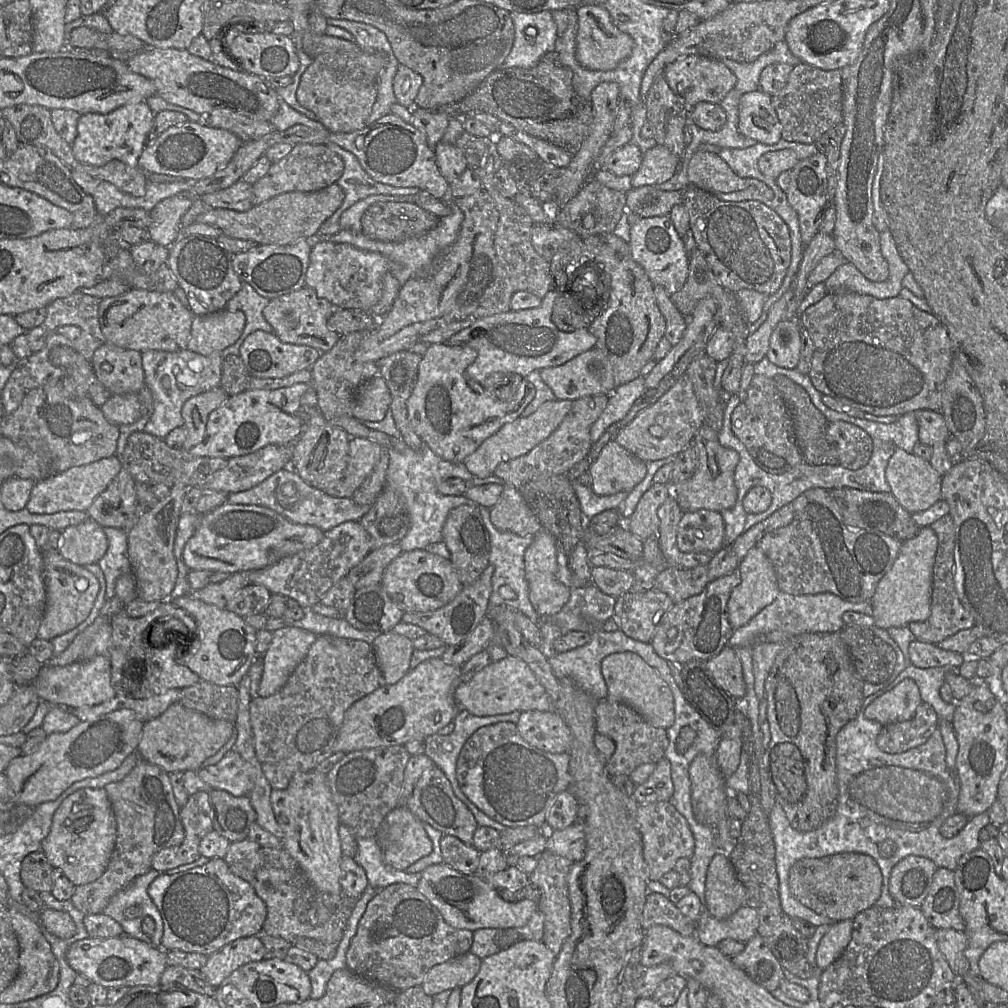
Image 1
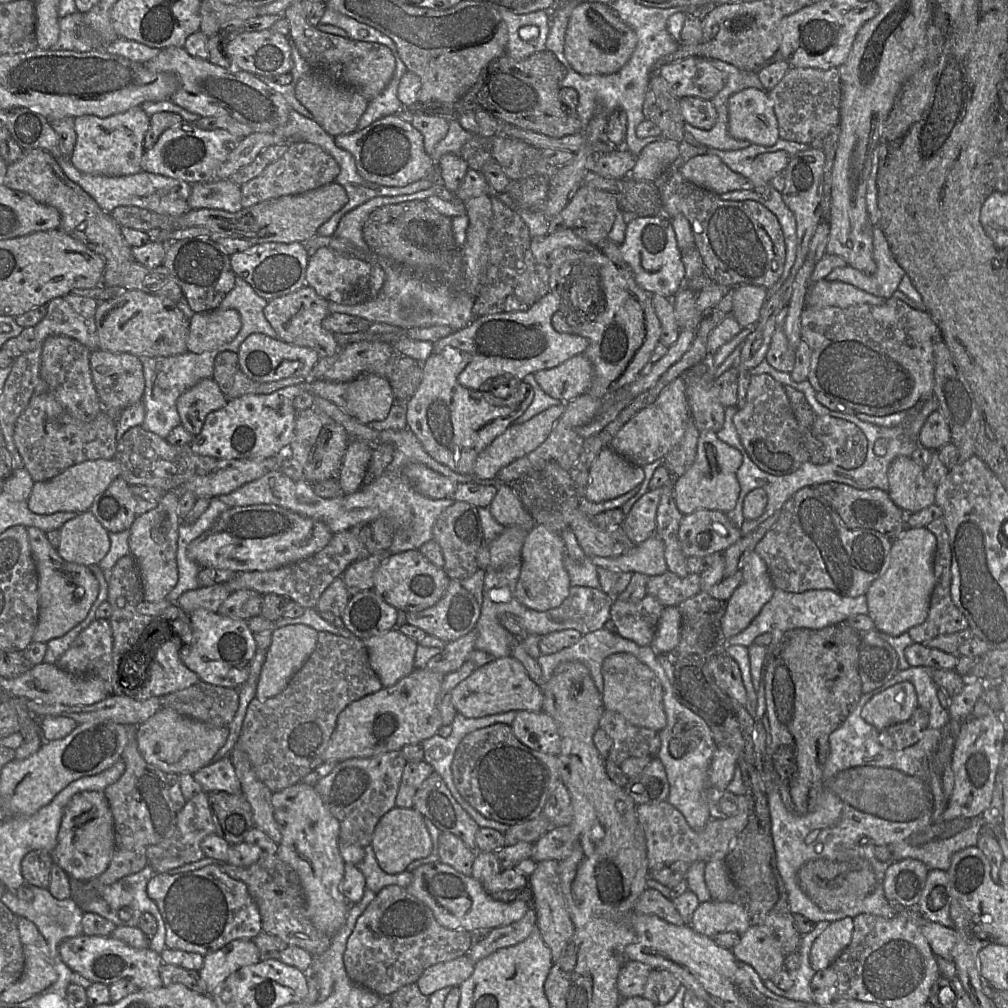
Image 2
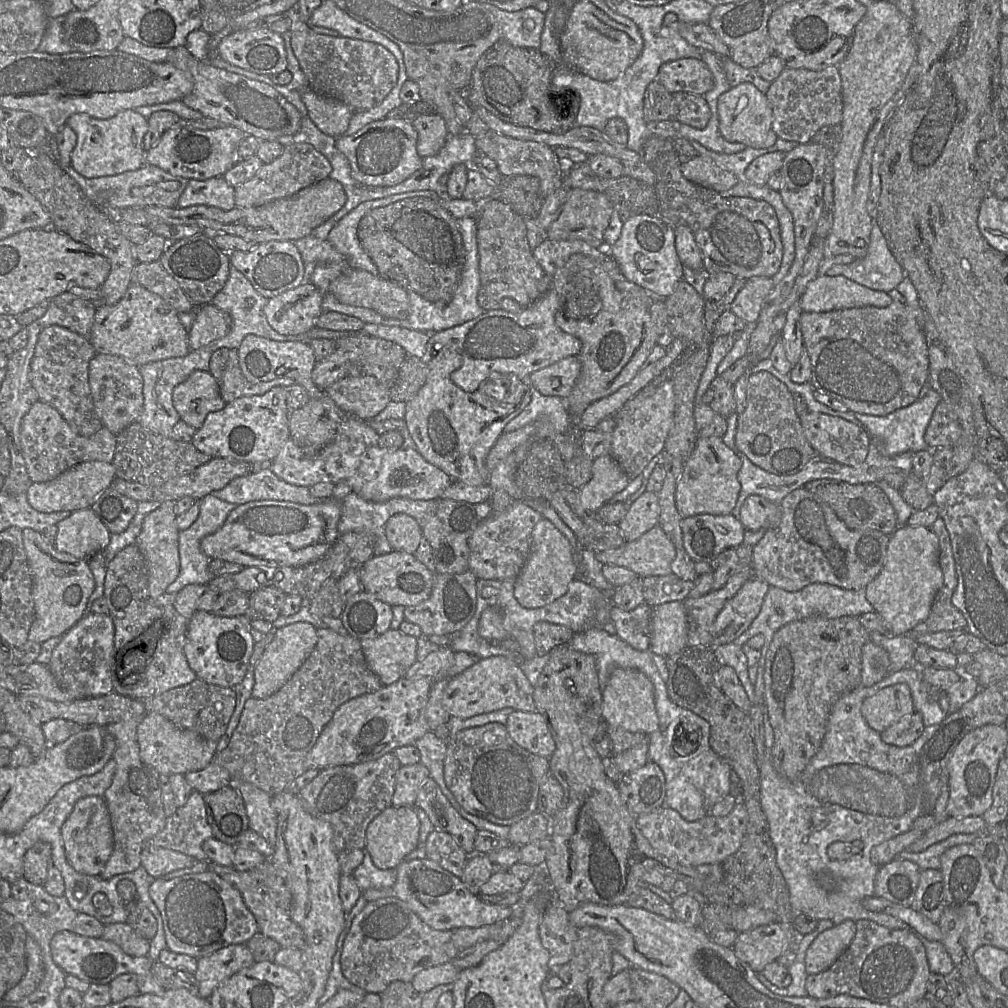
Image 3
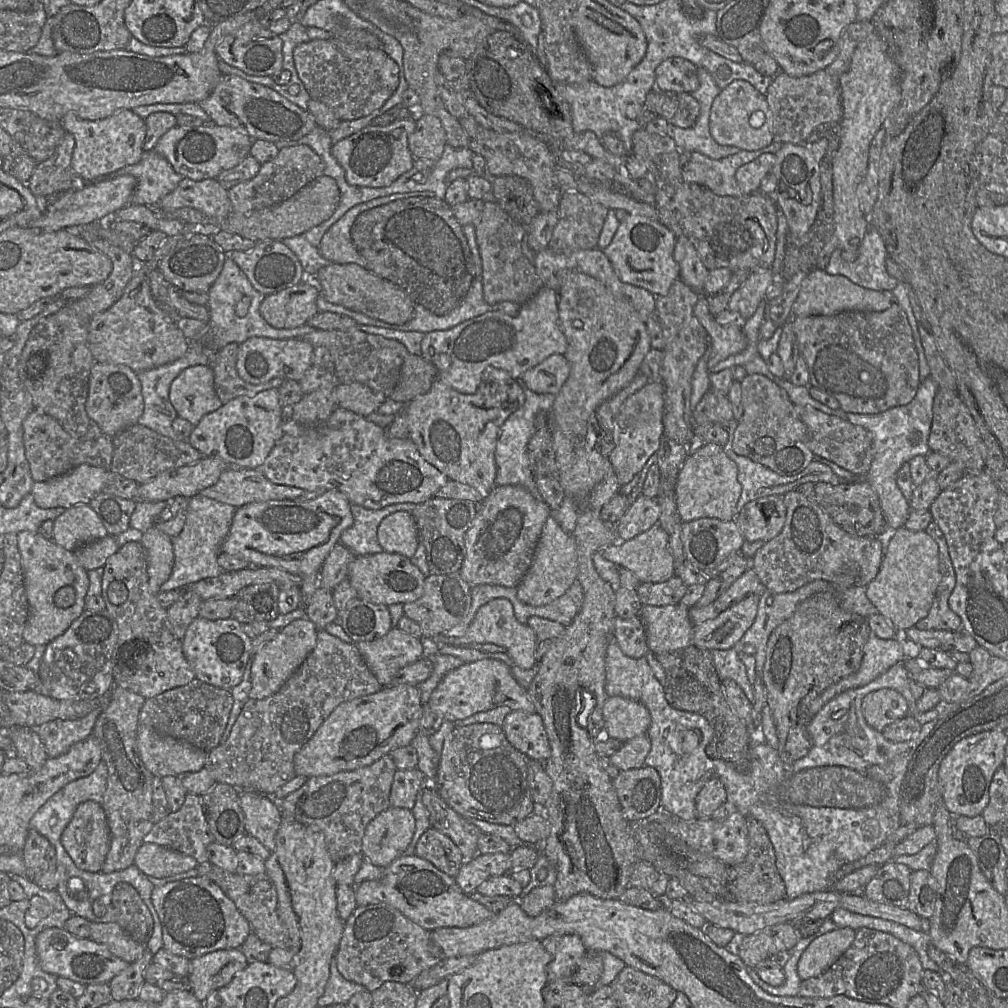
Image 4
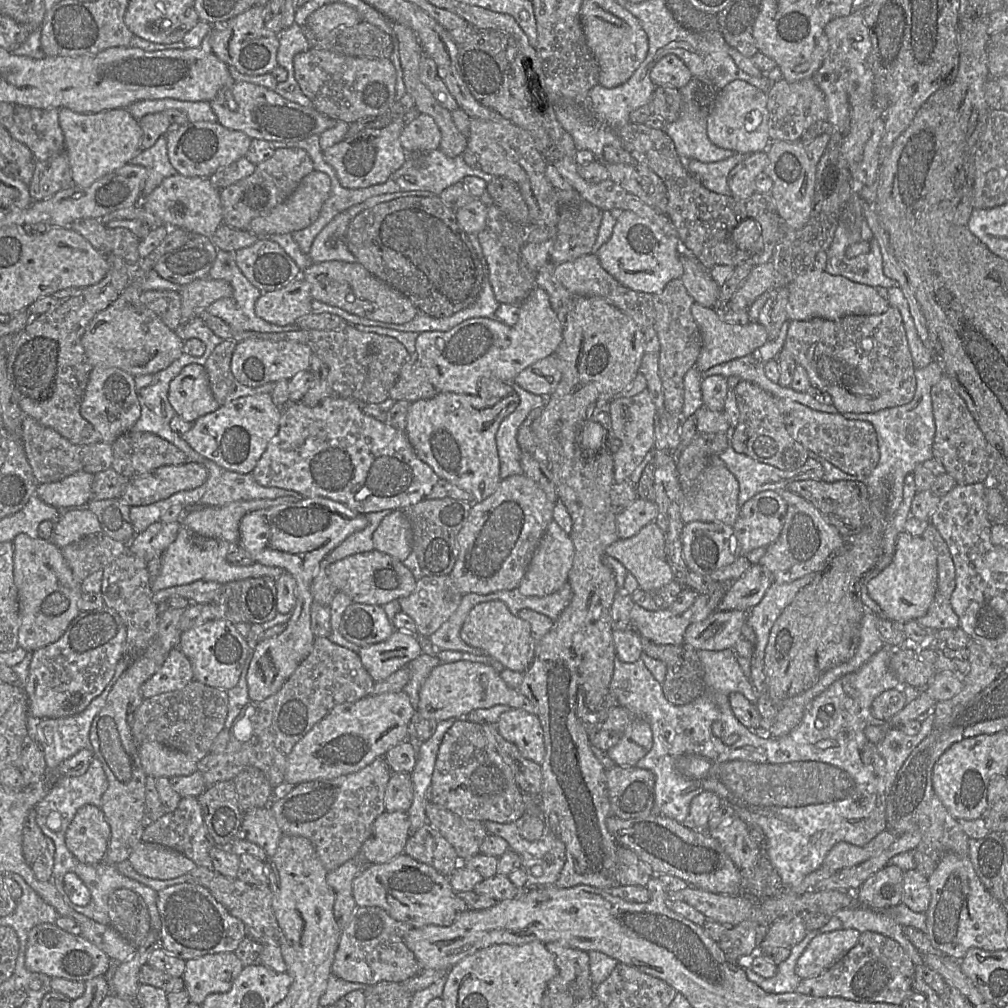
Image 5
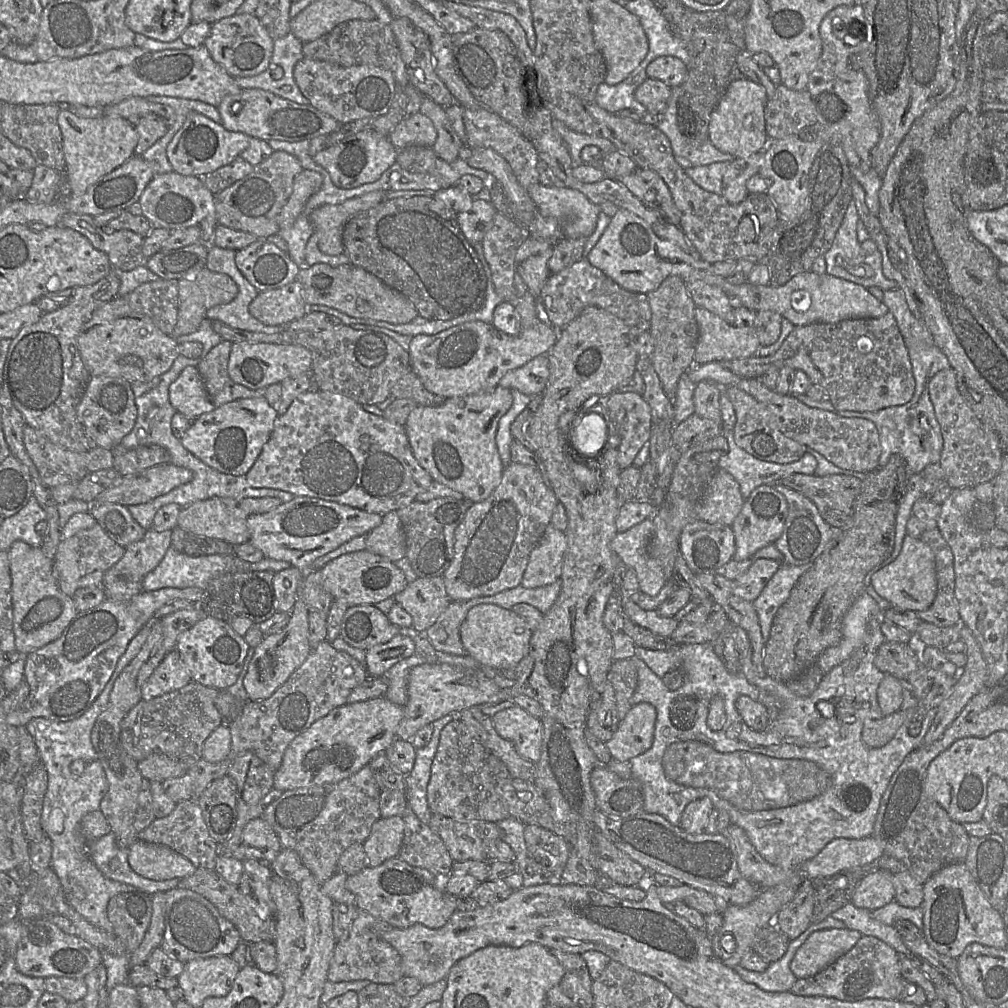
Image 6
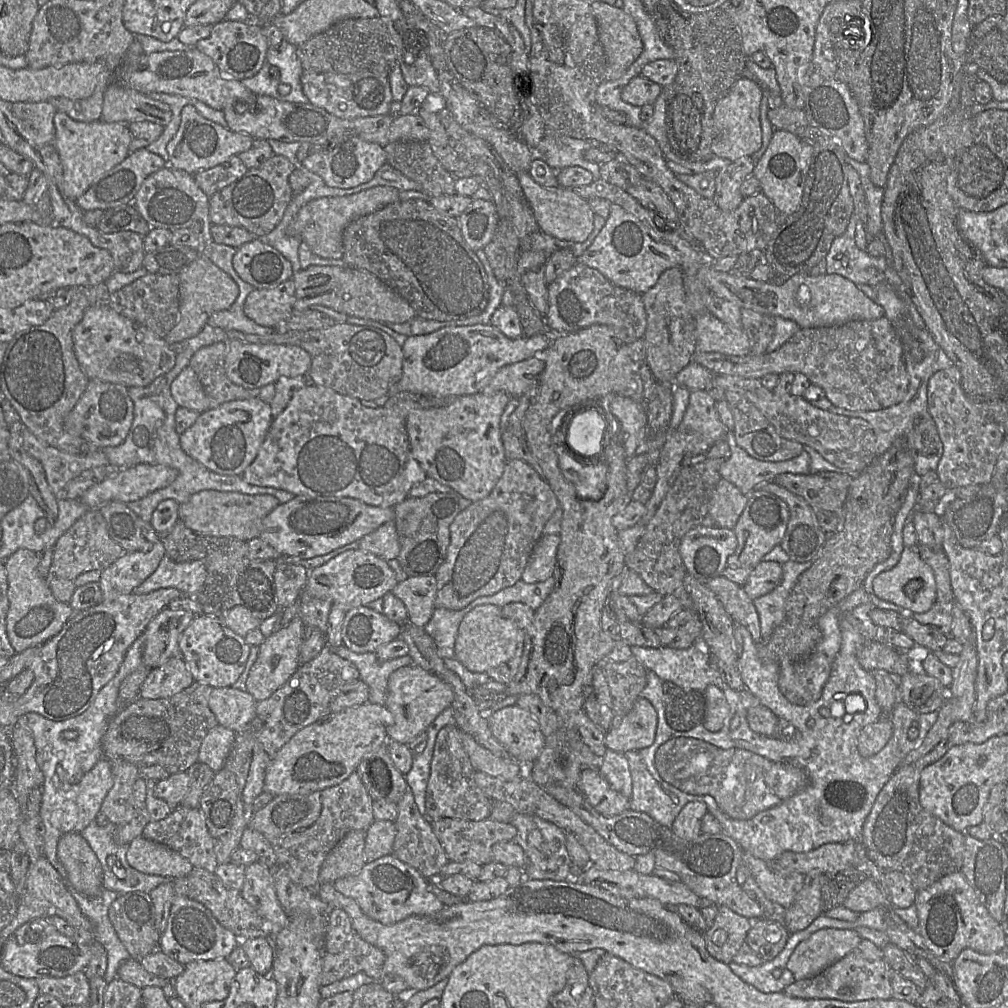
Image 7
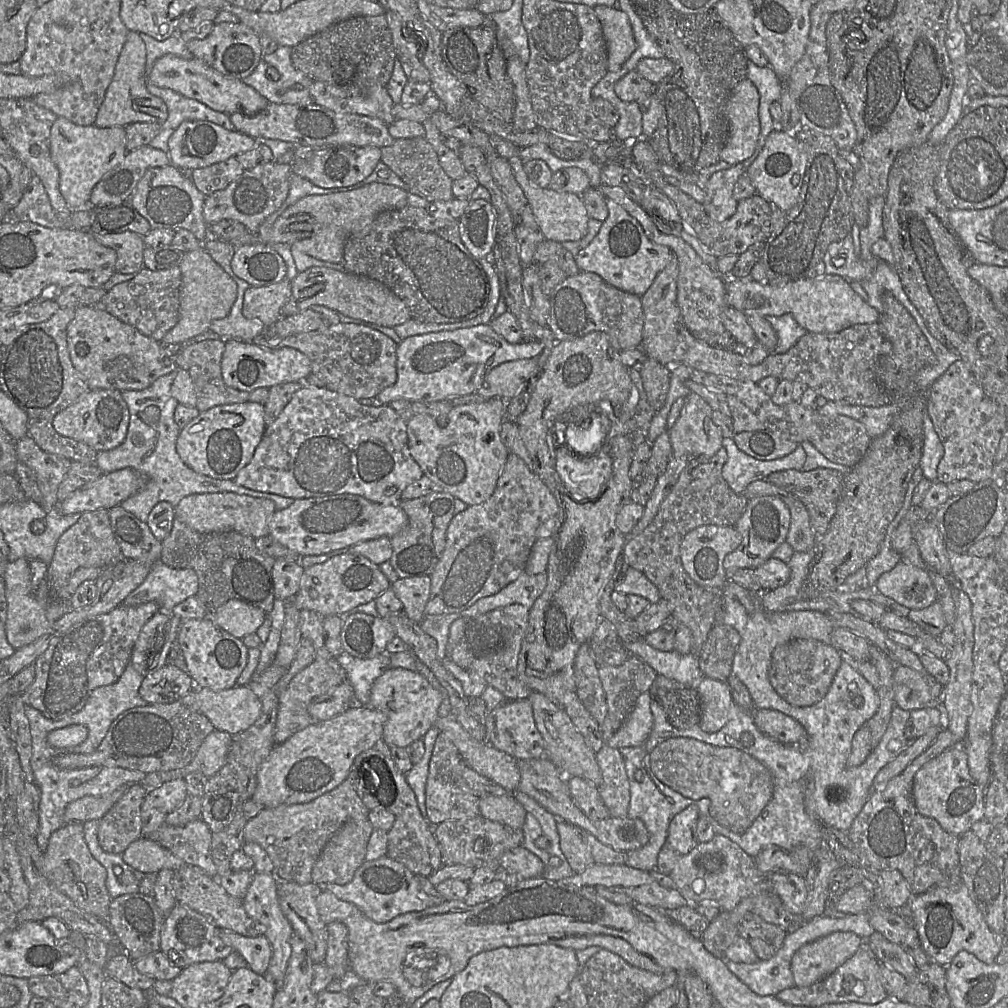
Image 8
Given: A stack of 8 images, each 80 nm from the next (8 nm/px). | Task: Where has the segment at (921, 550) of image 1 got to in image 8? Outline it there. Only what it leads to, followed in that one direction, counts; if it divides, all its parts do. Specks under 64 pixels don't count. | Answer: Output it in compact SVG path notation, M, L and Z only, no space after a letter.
M902 560L879 577L875 588L910 610L927 608L937 600L936 589L928 571Z

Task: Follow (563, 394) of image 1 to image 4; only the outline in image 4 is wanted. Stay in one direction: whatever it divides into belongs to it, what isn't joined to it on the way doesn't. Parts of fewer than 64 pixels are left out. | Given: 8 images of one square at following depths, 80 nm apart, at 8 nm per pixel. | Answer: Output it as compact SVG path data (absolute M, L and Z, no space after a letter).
M553 354L521 375L525 385L537 394L556 395L566 382L570 366L564 355Z

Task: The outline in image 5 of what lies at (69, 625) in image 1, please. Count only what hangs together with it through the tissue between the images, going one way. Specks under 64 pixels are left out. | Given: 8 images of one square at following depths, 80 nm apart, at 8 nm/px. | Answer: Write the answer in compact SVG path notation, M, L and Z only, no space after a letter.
M18 534L13 540L13 578L17 590L20 626L18 647L33 652L59 640L80 610L78 601L82 595L81 583L77 582L67 565L61 550L51 541L31 538L27 534Z

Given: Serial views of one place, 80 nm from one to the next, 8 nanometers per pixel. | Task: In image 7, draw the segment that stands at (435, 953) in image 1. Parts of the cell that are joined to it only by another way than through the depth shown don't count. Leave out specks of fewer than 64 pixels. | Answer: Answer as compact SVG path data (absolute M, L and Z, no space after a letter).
M353 933L338 953L324 953L320 985L325 986L358 972L364 972L376 981L384 976L386 955L382 949Z

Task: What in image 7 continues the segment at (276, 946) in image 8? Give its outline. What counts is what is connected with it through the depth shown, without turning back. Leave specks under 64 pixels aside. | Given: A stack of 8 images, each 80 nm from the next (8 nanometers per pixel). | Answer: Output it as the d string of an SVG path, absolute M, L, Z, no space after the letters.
M259 861L246 866L241 889L243 898L252 905L267 925L272 938L288 924L288 917L277 898L272 869Z

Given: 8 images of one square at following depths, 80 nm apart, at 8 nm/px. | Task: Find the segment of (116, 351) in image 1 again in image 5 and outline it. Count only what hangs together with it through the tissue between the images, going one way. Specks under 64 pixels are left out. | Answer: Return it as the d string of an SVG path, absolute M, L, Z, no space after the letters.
M92 367L80 413L99 432L101 441L112 445L119 436L133 427L141 415L134 377L119 368Z

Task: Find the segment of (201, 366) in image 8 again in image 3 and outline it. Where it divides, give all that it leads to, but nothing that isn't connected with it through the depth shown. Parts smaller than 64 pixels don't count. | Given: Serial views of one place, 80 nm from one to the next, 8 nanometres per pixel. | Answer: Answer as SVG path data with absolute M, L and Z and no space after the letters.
M230 349L224 374L219 381L220 393L226 403L242 396L263 395L273 387L282 386L287 388L295 383L289 377L280 377L261 383L248 381L240 368L237 349Z

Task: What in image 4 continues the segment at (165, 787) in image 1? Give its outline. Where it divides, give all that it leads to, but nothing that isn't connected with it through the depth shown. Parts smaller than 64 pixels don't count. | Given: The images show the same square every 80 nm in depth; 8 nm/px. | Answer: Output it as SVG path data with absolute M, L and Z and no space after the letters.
M113 686L108 704L97 717L92 732L108 768L107 788L102 802L111 831L110 849L101 870L106 874L134 865L144 837L155 824L152 803L154 775L143 764L137 747L139 713L144 702L145 698L141 695Z

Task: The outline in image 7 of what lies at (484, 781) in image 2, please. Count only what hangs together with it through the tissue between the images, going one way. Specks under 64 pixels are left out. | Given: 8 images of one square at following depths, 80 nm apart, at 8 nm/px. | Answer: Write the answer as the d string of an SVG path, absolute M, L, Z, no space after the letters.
M448 724L438 732L430 766L425 805L429 820L453 818L480 821L490 817L492 800L476 785L475 769L461 741L461 729Z

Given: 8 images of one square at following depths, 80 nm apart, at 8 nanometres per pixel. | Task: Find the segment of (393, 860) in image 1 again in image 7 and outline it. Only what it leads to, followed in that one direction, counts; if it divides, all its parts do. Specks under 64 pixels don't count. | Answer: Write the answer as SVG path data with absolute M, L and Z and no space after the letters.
M374 820L367 829L365 838L365 862L373 862L385 855L392 854L395 836L396 826L393 821Z

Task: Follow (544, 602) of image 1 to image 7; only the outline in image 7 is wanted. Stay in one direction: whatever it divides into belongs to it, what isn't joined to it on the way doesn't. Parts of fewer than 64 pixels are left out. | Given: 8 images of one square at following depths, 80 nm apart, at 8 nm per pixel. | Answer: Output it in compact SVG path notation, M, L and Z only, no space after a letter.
M557 534L541 536L534 546L523 571L521 579L525 583L543 582L553 577L560 541L560 536Z

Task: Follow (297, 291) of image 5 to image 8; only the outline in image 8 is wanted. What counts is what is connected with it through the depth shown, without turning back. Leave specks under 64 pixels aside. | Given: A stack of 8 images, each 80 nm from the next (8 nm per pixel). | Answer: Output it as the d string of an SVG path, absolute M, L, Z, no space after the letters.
M288 278L268 286L249 286L244 293L243 315L265 327L281 317L282 307L291 297L291 280Z

